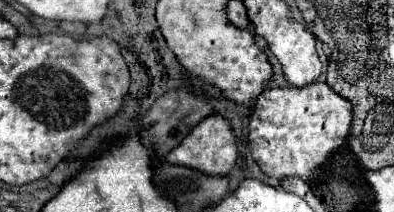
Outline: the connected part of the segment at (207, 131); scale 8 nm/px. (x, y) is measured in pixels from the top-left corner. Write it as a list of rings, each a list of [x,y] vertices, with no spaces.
[[[209,115],[207,119],[203,119],[183,141],[179,147],[175,147],[165,161],[171,165],[183,165],[195,171],[201,171],[205,175],[213,175],[213,177],[225,177],[231,167],[235,165],[237,159],[237,147],[235,147],[235,137],[233,131],[229,127],[229,123],[221,117]]]

